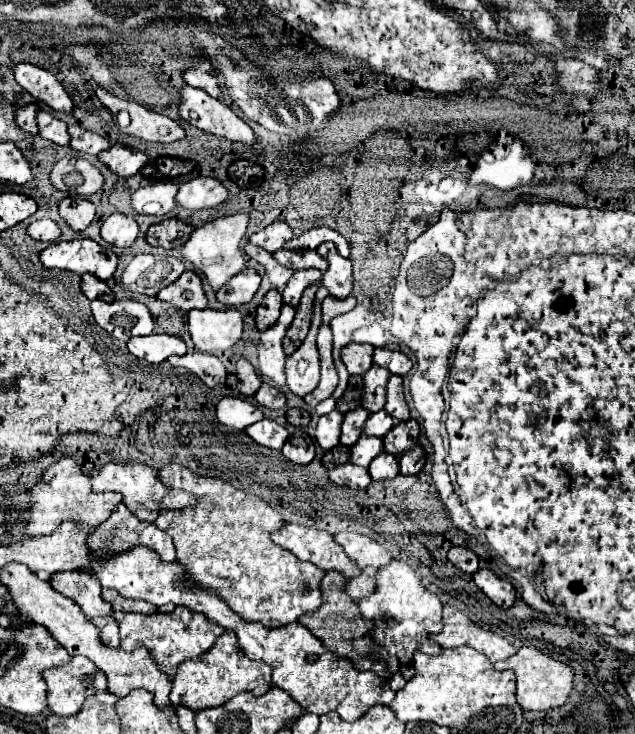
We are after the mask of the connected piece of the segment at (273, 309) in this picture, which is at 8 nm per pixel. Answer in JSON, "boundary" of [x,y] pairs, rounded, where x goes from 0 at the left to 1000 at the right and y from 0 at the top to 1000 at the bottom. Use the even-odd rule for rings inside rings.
{"boundary":[[[428,392],[428,395],[416,403],[413,414],[409,414],[406,422],[403,422],[403,447],[406,447],[406,450],[425,447],[425,444],[438,436],[441,420],[444,420],[444,403],[441,403],[438,395]]]}

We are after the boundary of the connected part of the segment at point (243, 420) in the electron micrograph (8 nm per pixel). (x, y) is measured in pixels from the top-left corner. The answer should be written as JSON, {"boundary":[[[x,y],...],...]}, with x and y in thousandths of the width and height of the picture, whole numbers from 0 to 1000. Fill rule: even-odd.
{"boundary":[[[350,542],[340,550],[340,569],[372,586],[384,586],[400,575],[413,572],[413,559],[403,550],[394,550],[381,542]]]}

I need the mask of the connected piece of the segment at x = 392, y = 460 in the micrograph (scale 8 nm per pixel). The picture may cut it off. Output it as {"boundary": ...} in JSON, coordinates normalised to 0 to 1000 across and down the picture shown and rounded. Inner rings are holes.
{"boundary":[[[617,619],[592,621],[592,627],[586,627],[586,632],[580,635],[586,654],[617,654],[627,646],[627,640],[630,640],[627,624]]]}

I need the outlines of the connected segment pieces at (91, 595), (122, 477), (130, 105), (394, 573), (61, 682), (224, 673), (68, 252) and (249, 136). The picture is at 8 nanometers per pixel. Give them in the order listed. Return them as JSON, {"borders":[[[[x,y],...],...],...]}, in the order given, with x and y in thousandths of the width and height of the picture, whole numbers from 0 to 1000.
{"borders":[[[[91,779],[82,785],[79,798],[101,809],[104,815],[117,817],[139,845],[154,839],[176,839],[176,826],[161,817],[157,812],[157,793],[151,785],[135,779]]],[[[167,632],[164,638],[157,638],[154,646],[142,649],[142,654],[145,654],[145,665],[151,670],[167,670],[167,668],[192,670],[195,687],[211,698],[211,703],[217,708],[227,708],[236,714],[246,708],[252,695],[279,695],[309,687],[309,678],[302,672],[274,668],[274,665],[265,665],[255,657],[249,657],[246,640],[230,632]]],[[[132,101],[132,106],[148,117],[148,125],[151,131],[157,134],[157,139],[183,158],[186,153],[198,150],[208,161],[208,169],[202,174],[189,174],[192,183],[202,183],[202,185],[214,185],[214,188],[224,188],[230,193],[249,193],[249,196],[268,196],[268,193],[277,193],[277,191],[287,191],[293,188],[293,180],[287,177],[287,172],[265,161],[265,158],[255,158],[243,150],[230,150],[224,142],[217,139],[208,139],[208,136],[195,136],[195,134],[186,134],[186,131],[176,131],[173,125],[164,125],[164,120],[151,117],[145,112],[145,106],[139,101]]],[[[617,763],[614,768],[598,774],[592,785],[592,807],[561,817],[561,826],[573,845],[589,850],[586,872],[595,880],[608,883],[614,894],[624,894],[630,905],[646,905],[652,888],[668,888],[680,894],[696,888],[696,880],[674,869],[680,861],[696,858],[696,823],[687,809],[665,798],[652,777],[639,766]]],[[[117,894],[107,905],[69,916],[76,932],[76,965],[91,975],[120,973],[129,956],[167,940],[167,921],[135,894]]],[[[356,861],[343,869],[340,880],[318,894],[321,899],[296,899],[280,907],[280,916],[271,926],[271,943],[268,956],[274,962],[293,962],[306,970],[350,962],[356,954],[369,951],[378,943],[397,943],[400,948],[413,948],[425,937],[425,907],[416,902],[391,899],[387,894],[372,891],[372,866],[369,861]]],[[[148,327],[85,330],[63,343],[63,354],[72,365],[145,373],[157,381],[170,381],[183,368],[183,351]]],[[[290,117],[283,128],[287,128],[283,158],[296,169],[337,185],[356,188],[362,193],[378,193],[384,199],[406,196],[400,177],[346,136],[337,136],[324,125],[299,117]]]]}

